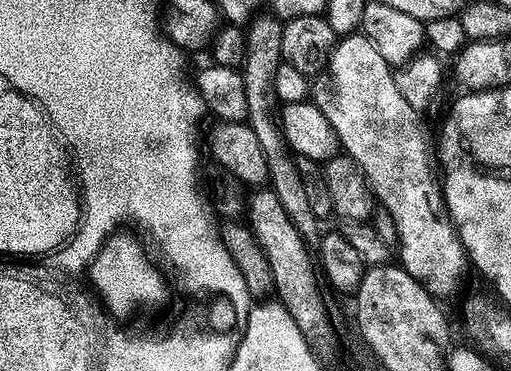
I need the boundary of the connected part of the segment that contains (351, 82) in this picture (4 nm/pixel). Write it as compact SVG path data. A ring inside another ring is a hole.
M362 35L344 36L342 40L336 44L335 48L327 57L327 64L322 72L314 78L313 84L309 89L309 97L314 105L321 111L321 115L325 115L325 119L329 119L329 127L333 127L333 131L337 135L342 152L348 157L352 157L355 161L367 185L371 188L371 194L374 195L376 202L383 206L386 211L392 215L393 223L396 224L396 235L398 237L397 250L399 249L398 264L409 275L413 275L413 279L417 279L424 287L431 292L431 296L436 299L443 298L445 293L451 293L459 285L459 280L463 277L463 272L469 269L469 262L466 253L463 252L463 244L459 238L459 231L456 225L451 221L451 217L447 214L447 204L443 198L440 178L437 176L436 166L433 164L433 153L427 150L427 133L423 130L423 121L420 110L409 107L409 102L401 95L401 91L397 91L397 83L395 82L395 74L392 66L385 63L385 59L381 59L381 51L377 51L377 47L373 47L373 43L369 43L369 39Z

